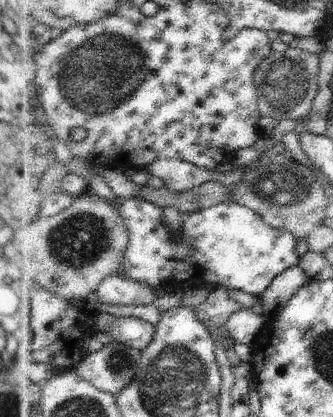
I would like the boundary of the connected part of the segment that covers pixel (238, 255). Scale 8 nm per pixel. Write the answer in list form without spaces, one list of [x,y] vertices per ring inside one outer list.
[[[136,197],[135,199],[119,198],[116,203],[112,204],[121,212],[121,215],[124,216],[132,233],[131,246],[128,247],[127,250],[127,258],[125,259],[123,272],[119,274],[126,275],[128,278],[133,278],[134,280],[153,286],[158,296],[162,296],[168,289],[186,292],[189,288],[204,286],[211,288],[228,287],[229,289],[238,289],[261,298],[262,294],[272,286],[272,283],[280,274],[286,272],[290,267],[300,264],[299,242],[297,236],[293,232],[276,228],[275,226],[268,224],[268,221],[259,212],[256,212],[256,210],[250,208],[248,205],[243,205],[236,201],[230,200],[227,203],[188,216],[184,223],[184,228],[180,233],[173,233],[171,230],[168,230],[167,220],[164,214],[166,208],[161,207],[157,203]]]

